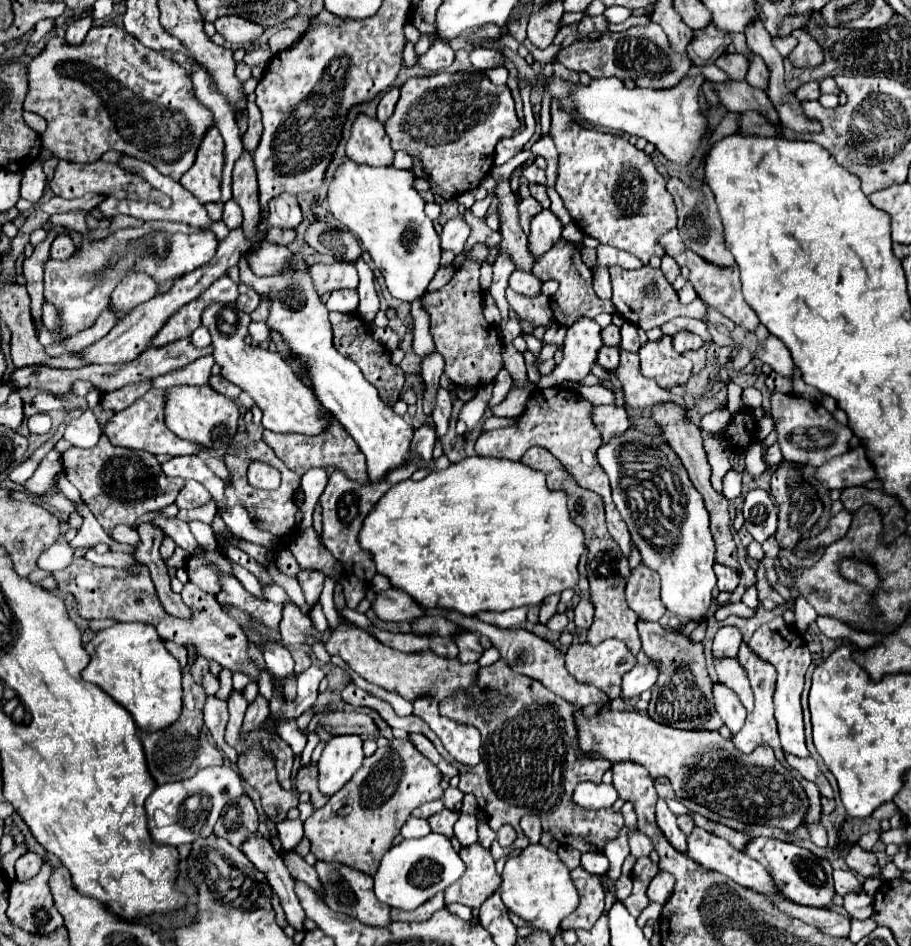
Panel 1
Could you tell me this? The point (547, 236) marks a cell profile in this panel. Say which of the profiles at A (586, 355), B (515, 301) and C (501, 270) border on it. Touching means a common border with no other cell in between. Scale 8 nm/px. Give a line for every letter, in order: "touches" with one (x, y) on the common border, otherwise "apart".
A: apart
B: apart
C: apart

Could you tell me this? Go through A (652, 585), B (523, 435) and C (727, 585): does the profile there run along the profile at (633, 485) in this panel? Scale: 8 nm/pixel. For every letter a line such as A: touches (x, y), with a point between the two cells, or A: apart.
A: touches (660, 584)
B: touches (611, 493)
C: touches (714, 574)

